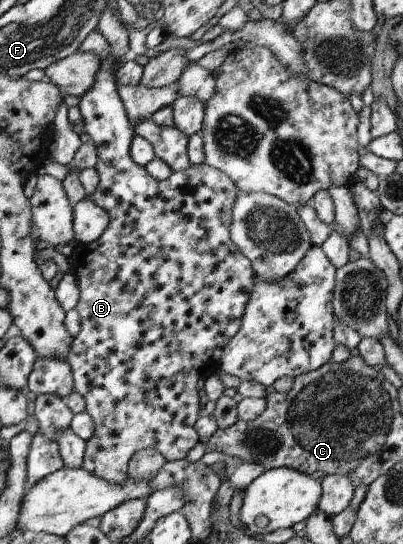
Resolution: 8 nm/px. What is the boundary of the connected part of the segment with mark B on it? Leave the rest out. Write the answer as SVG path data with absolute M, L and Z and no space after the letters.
M108 52L100 59L99 67L95 72L92 86L80 97L78 108L82 115L82 125L90 140L96 147L98 162L95 169L99 174L97 189L91 198L109 214L109 225L98 240L86 244L77 244L70 255L70 266L75 270L79 284L79 301L76 306L81 318L81 327L71 346L71 352L66 360L73 369L75 391L85 400L85 411L92 417L95 424L94 434L85 441L85 455L83 468L90 474L105 479L106 482L122 485L130 477L128 475L129 462L142 449L156 449L167 461L179 461L186 458L186 454L198 444L198 412L200 412L200 398L198 398L198 380L204 376L208 378L219 371L219 362L224 347L240 330L241 318L245 313L246 303L250 298L255 281L256 272L250 260L240 252L240 249L230 238L230 225L233 221L233 206L240 190L236 183L224 171L202 164L190 165L181 171L173 172L166 180L158 181L146 170L145 166L135 162L130 149L136 135L131 125L125 105L121 101L117 90L115 70L115 56Z

